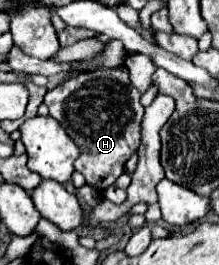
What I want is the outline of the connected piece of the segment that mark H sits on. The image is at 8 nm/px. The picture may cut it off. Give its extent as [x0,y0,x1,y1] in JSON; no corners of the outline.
[44,68,144,194]

